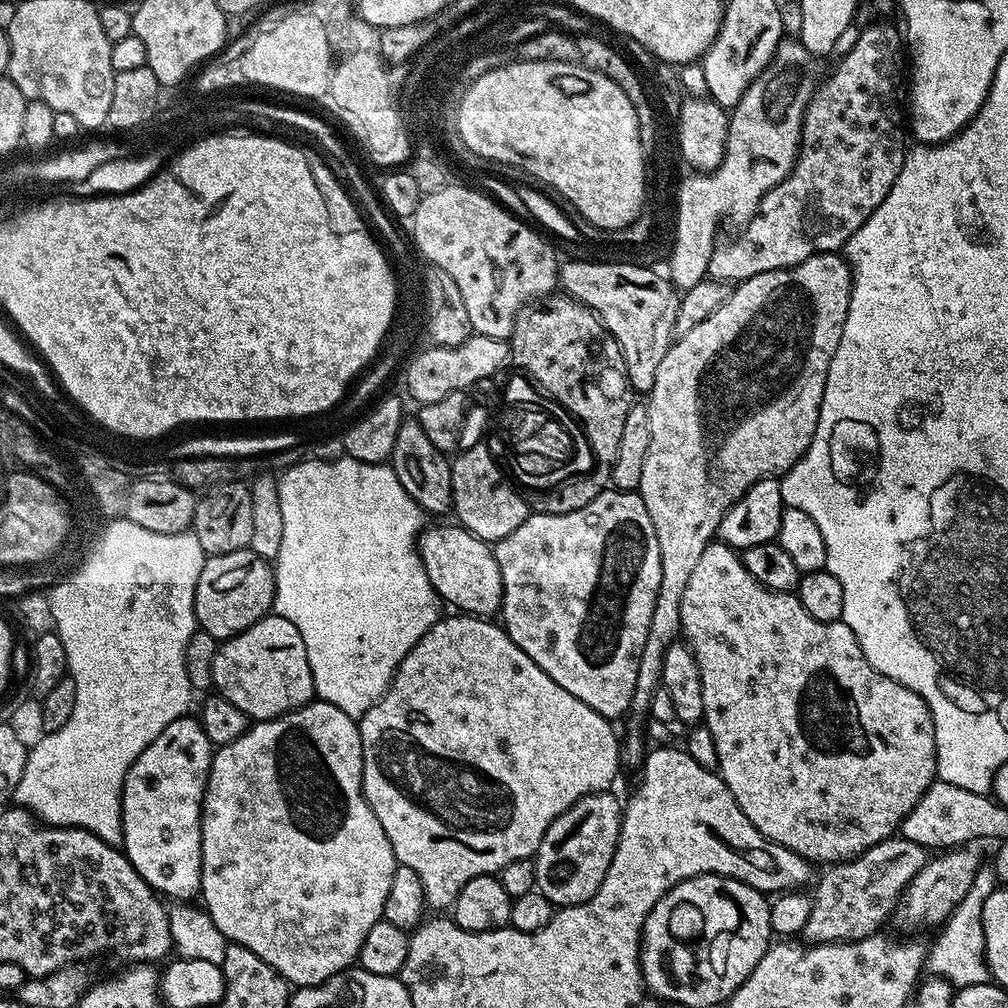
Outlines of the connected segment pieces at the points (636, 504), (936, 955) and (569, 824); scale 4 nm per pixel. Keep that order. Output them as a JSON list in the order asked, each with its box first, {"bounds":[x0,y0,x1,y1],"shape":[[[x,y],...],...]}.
[{"bounds":[494,490,662,722],"shape":[[[606,490],[574,514],[532,512],[518,530],[495,541],[494,551],[504,587],[504,631],[562,690],[616,722],[629,711],[634,697],[638,662],[662,582],[658,538],[639,491]]]},{"bounds":[926,867,997,988],"shape":[[[993,867],[979,868],[952,915],[943,921],[939,929],[940,937],[927,949],[926,968],[933,977],[943,978],[949,984],[961,988],[971,984],[989,983],[988,961],[984,954],[984,904],[990,894],[996,890],[997,884]]]},{"bounds":[534,791,622,906],"shape":[[[606,791],[583,796],[574,802],[574,806],[570,806],[562,815],[554,818],[554,822],[546,830],[534,857],[536,888],[554,906],[586,902],[596,893],[598,886],[602,886],[602,878],[606,878],[606,870],[610,870],[610,862],[614,858],[622,819],[621,801],[616,801],[612,795],[611,791]]]}]

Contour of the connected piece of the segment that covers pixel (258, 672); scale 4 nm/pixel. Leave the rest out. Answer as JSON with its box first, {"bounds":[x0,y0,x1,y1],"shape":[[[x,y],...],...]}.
{"bounds":[212,614,316,721],"shape":[[[275,614],[263,616],[261,620],[217,647],[212,683],[219,695],[234,702],[234,706],[238,706],[238,710],[245,712],[253,721],[273,720],[276,716],[285,716],[287,712],[309,703],[316,691],[310,670],[310,658],[306,658],[306,642],[302,642],[298,626]]]}

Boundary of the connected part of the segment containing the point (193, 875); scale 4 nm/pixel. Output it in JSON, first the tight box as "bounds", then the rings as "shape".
{"bounds":[120,714,214,900],"shape":[[[185,714],[180,716],[130,766],[124,779],[124,792],[120,796],[120,815],[124,817],[124,843],[122,851],[138,870],[138,874],[161,897],[173,896],[176,900],[188,900],[200,891],[200,810],[204,806],[204,791],[212,765],[214,746],[206,738],[199,719]]]}

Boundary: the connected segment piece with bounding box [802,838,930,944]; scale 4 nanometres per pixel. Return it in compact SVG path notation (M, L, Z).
M889 838L873 848L868 848L855 860L845 860L831 865L828 872L816 884L816 892L811 893L812 909L802 933L805 941L814 944L837 944L839 940L861 940L866 936L879 933L884 919L892 912L892 907L901 903L908 884L922 870L930 859L929 853L914 842L903 838Z

